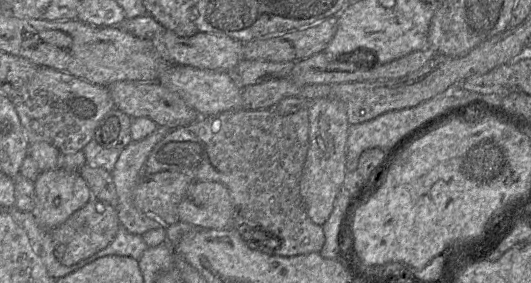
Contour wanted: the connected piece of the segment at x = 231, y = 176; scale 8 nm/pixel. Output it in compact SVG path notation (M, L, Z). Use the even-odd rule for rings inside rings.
M239 109L224 112L216 116L201 117L196 122L170 130L169 133L156 144L145 163L145 175L152 175L163 171L180 172L188 176L191 181L214 181L224 184L234 206L231 229L239 233L245 243L252 249L275 256L291 257L297 255L319 253L325 243L323 227L315 224L307 214L307 210L300 194L300 178L309 149L309 109L303 109L294 114L280 115L273 109Z

